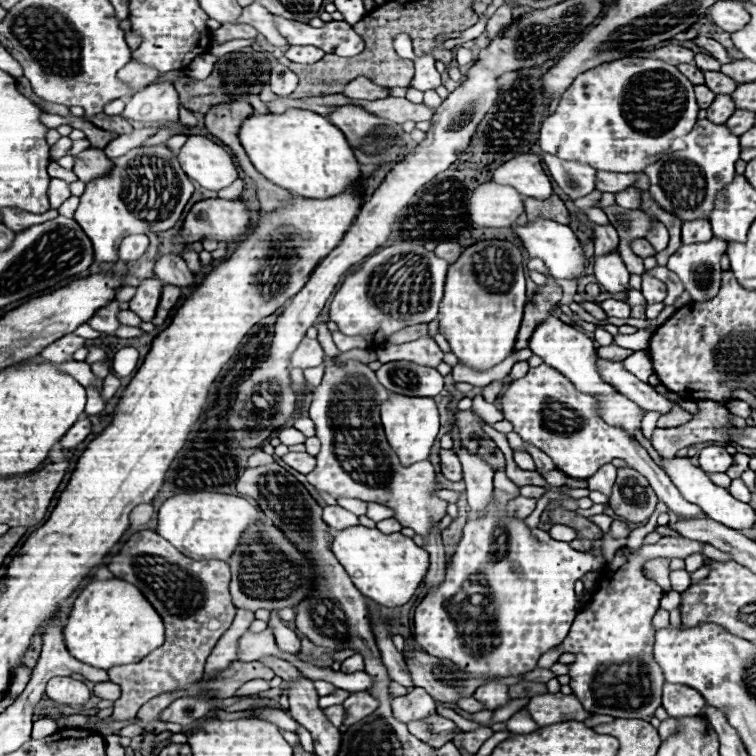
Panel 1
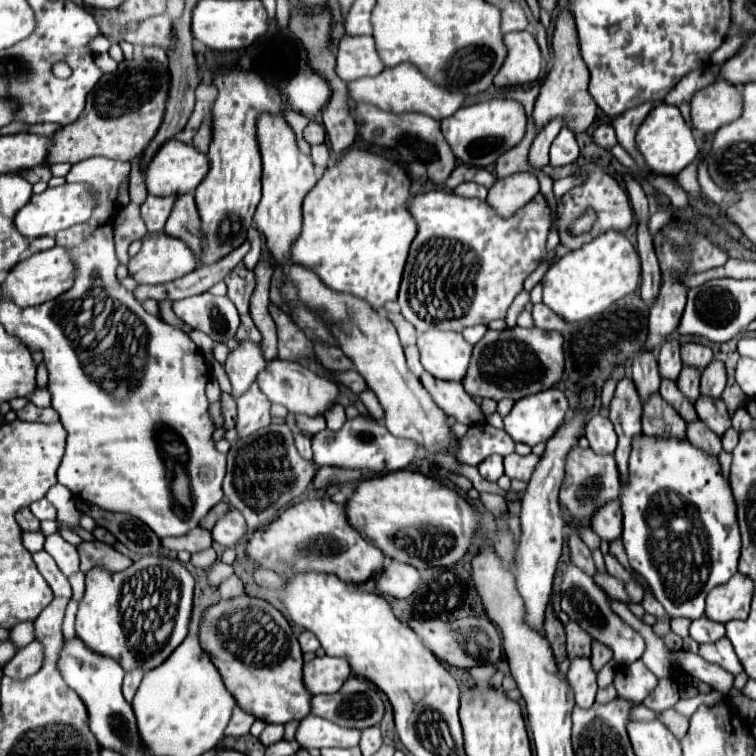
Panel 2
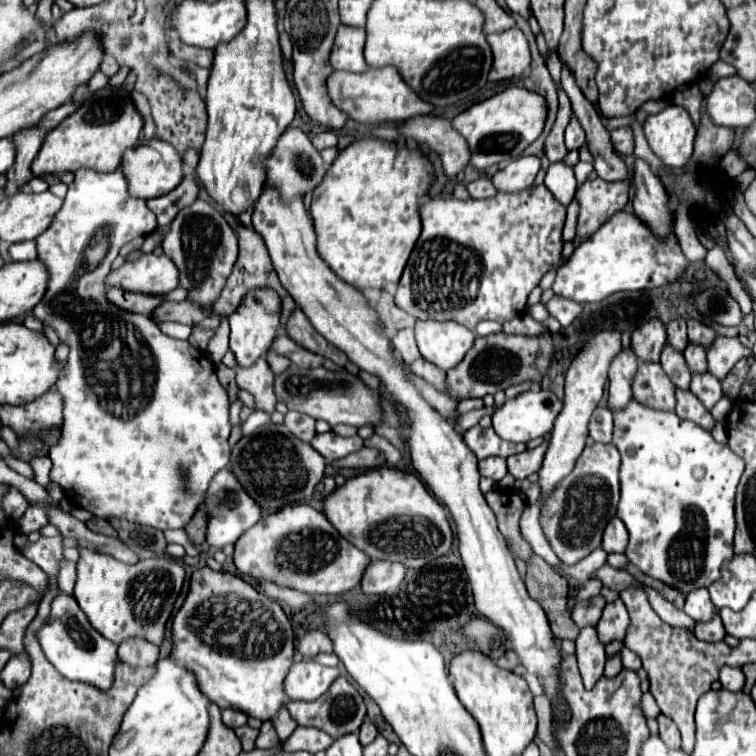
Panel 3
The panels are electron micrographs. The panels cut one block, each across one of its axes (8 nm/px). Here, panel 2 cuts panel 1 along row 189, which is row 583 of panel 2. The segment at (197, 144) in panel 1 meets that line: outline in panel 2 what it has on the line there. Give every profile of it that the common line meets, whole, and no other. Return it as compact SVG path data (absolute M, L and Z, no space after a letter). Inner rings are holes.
M217 561L206 570L206 582L214 590L214 588L220 588L220 584L224 580L228 580L232 574L234 574L234 570L231 565Z

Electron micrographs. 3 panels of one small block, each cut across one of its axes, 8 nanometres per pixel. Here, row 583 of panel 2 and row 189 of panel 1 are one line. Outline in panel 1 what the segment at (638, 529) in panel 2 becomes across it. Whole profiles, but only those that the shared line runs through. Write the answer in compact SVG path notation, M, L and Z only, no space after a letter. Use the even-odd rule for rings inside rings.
M698 120L686 134L684 150L664 154L652 168L644 170L650 180L648 192L662 210L678 216L682 224L688 220L710 220L716 196L734 180L734 164L738 158L738 138L732 136L724 124L718 126L708 120Z

